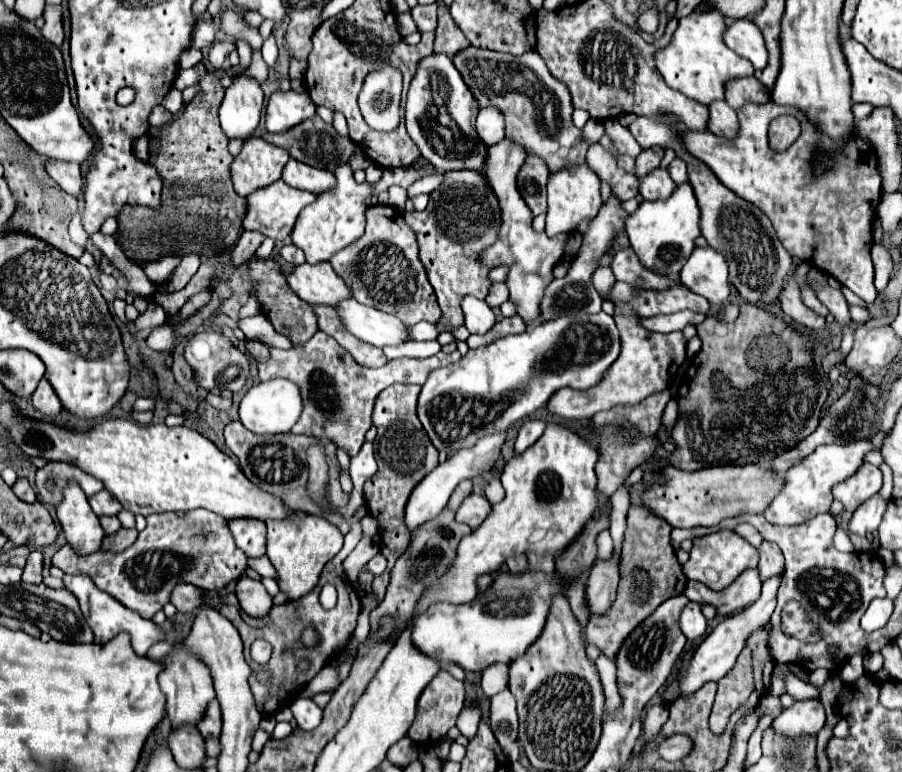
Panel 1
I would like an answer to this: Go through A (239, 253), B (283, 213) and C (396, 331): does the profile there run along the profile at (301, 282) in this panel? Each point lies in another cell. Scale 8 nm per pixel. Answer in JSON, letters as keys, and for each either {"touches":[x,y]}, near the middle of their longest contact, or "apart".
{"A":"apart","B":"apart","C":{"touches":[343,300]}}

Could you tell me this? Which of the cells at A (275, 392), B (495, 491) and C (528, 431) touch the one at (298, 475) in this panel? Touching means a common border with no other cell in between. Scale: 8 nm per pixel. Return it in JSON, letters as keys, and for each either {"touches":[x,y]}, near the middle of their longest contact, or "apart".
{"A":{"touches":[261,434]},"B":"apart","C":"apart"}

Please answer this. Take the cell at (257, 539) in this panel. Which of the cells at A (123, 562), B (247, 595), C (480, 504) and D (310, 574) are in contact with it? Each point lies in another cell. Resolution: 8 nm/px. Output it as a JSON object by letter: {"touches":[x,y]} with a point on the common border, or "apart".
{"A":{"touches":[235,542]},"B":"apart","C":"apart","D":{"touches":[265,538]}}

